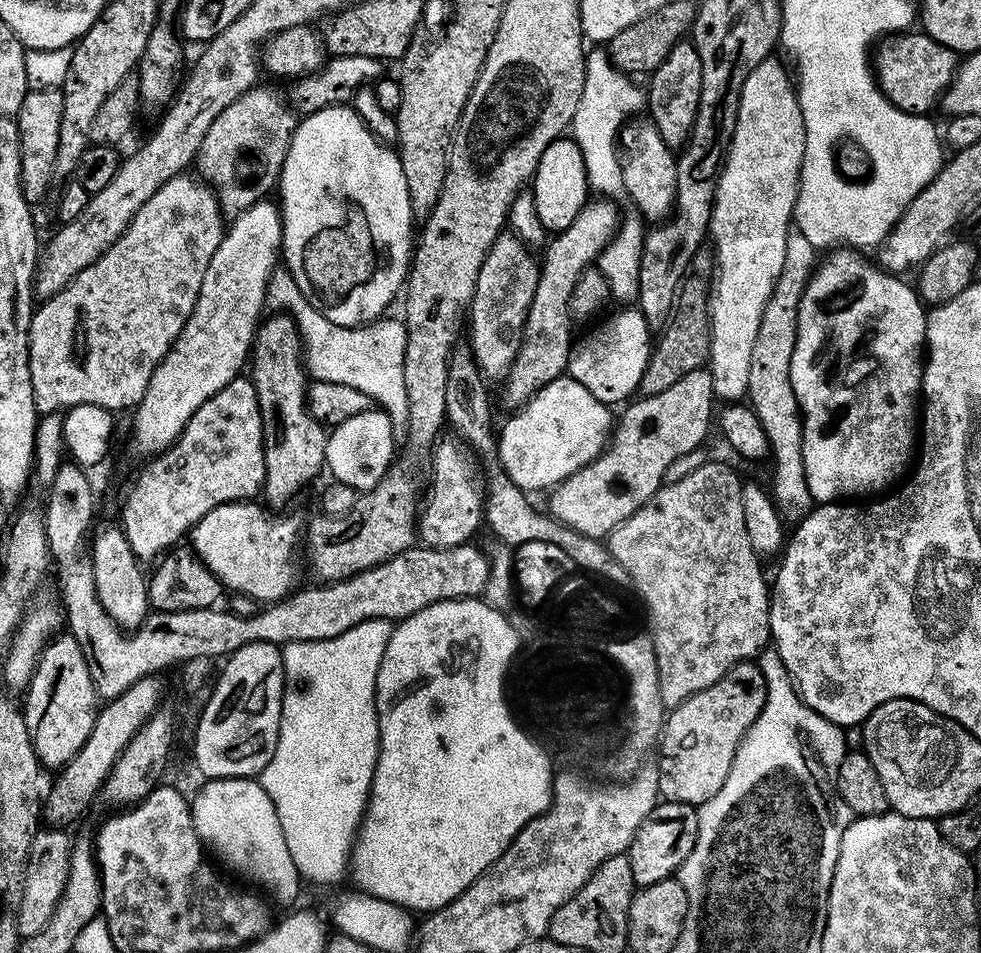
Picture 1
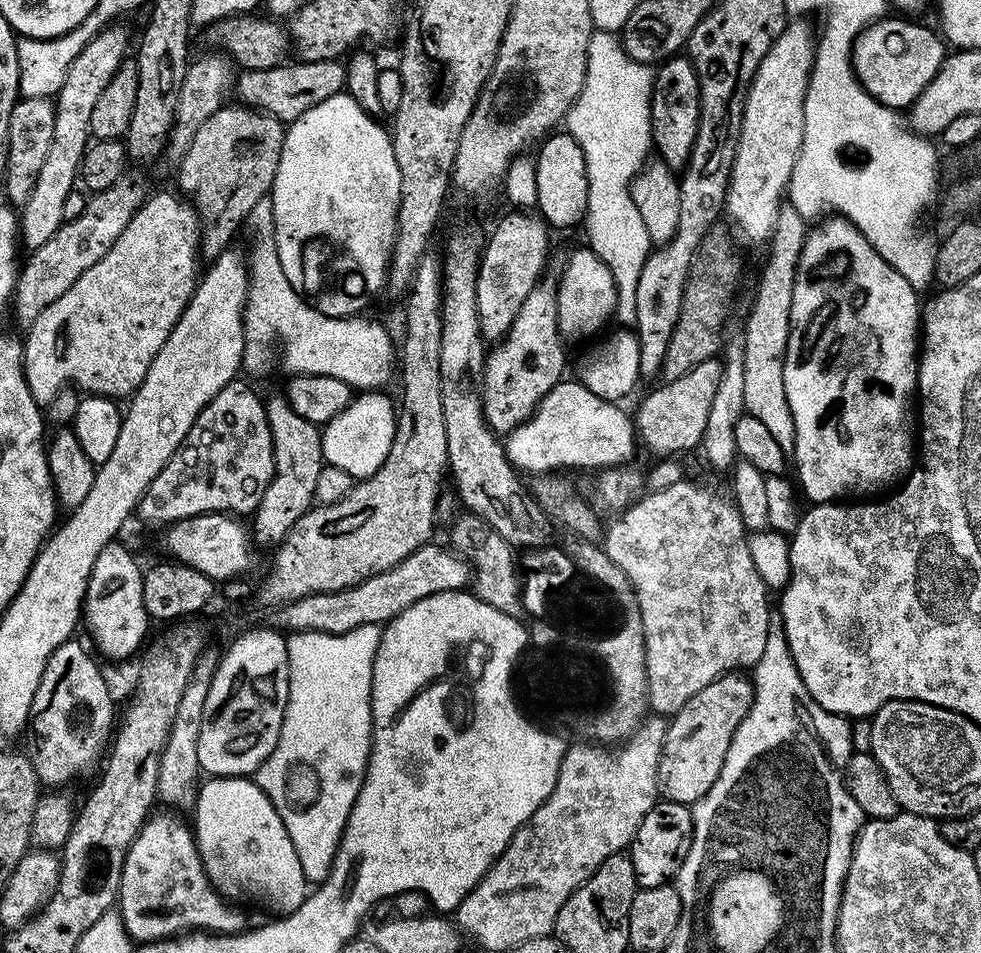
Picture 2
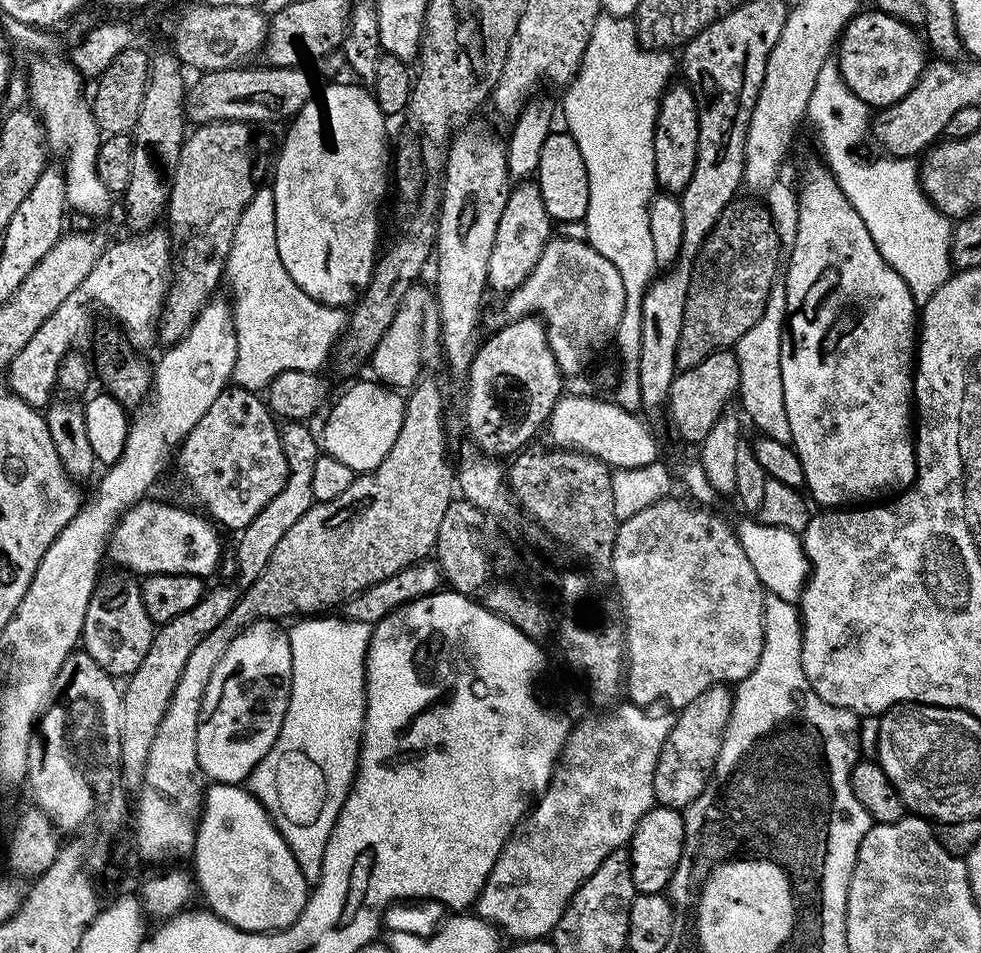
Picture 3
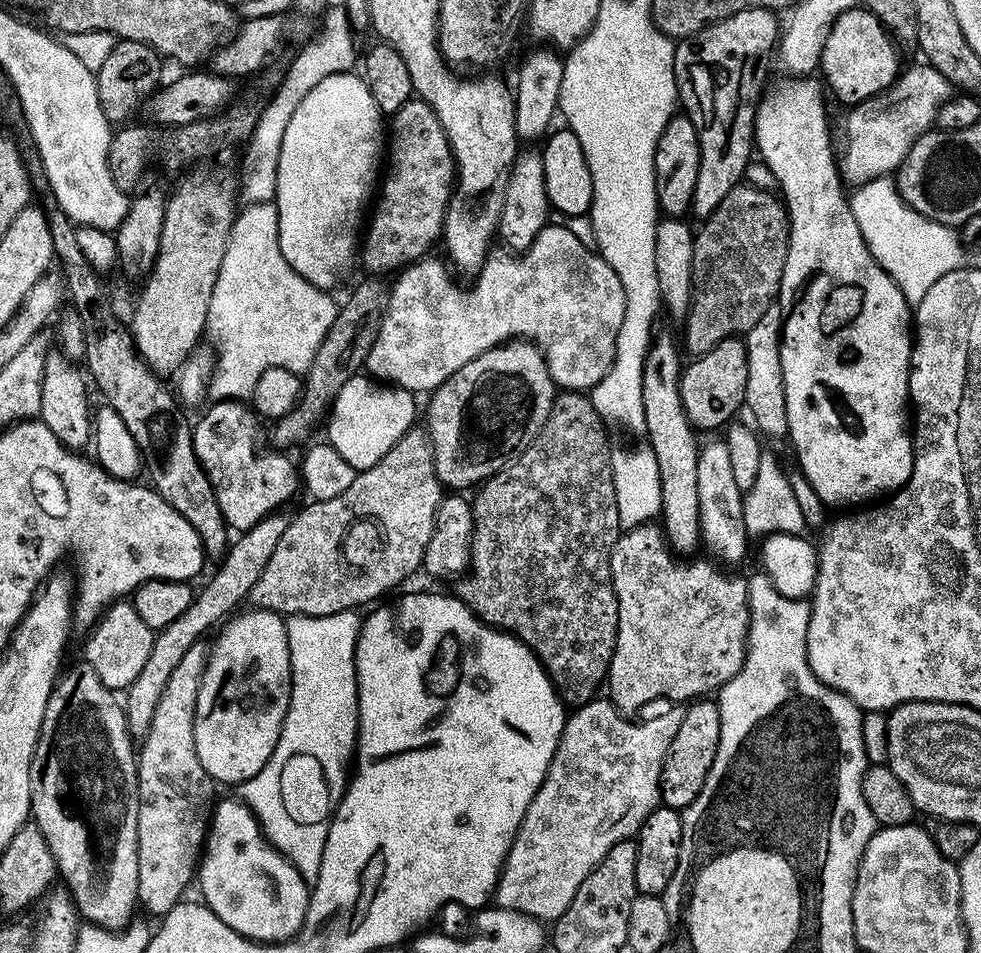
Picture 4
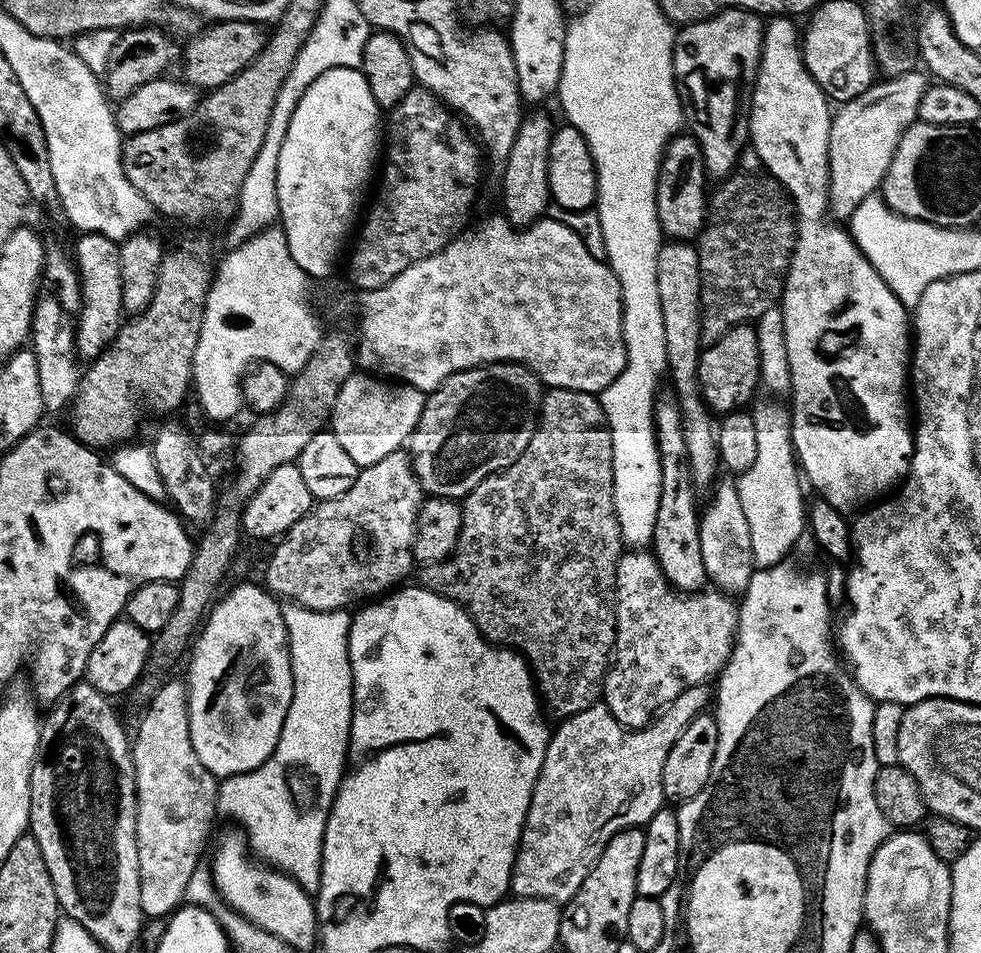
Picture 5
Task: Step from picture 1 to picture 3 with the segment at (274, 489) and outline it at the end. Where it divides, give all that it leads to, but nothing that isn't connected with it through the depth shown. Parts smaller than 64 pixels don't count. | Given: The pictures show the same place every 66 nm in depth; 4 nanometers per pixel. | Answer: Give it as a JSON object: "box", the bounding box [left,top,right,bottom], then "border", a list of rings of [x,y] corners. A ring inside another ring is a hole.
{"box":[234,422,322,586],"border":[[[288,422],[279,429],[288,471],[286,482],[278,490],[278,494],[274,494],[274,498],[270,498],[270,502],[266,502],[266,506],[262,506],[262,510],[254,514],[250,526],[239,529],[240,541],[236,544],[236,555],[234,555],[237,564],[234,580],[236,584],[240,583],[240,586],[254,583],[258,574],[266,570],[266,562],[270,562],[270,554],[274,554],[274,546],[282,542],[282,534],[286,534],[286,530],[290,530],[290,526],[294,526],[294,522],[298,522],[298,518],[302,518],[302,514],[306,514],[306,510],[310,510],[313,506],[314,462],[321,456],[322,448],[318,443],[317,433],[315,436],[307,428],[308,426],[304,422]]]}

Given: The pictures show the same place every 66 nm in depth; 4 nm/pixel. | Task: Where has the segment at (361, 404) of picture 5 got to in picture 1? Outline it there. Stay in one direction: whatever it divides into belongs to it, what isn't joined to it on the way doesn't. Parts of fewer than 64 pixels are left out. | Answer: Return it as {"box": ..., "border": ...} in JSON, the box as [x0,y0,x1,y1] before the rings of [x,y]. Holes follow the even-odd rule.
{"box":[324,410,394,493],"border":[[[369,410],[346,418],[328,432],[328,445],[324,459],[331,479],[338,484],[350,486],[356,493],[368,492],[388,473],[394,459],[392,452],[394,429],[392,420],[383,410]]]}

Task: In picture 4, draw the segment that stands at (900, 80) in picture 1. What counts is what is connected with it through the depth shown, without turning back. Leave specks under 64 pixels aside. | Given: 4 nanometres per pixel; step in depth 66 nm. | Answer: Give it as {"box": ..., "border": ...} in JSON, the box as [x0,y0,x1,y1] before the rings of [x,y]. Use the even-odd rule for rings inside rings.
{"box":[819,6,902,106],"border":[[[857,6],[851,8],[850,10],[846,10],[837,20],[833,22],[830,26],[830,34],[826,34],[826,46],[822,46],[822,54],[820,55],[820,67],[819,71],[821,73],[824,72],[824,80],[823,83],[826,85],[828,83],[828,88],[833,92],[834,95],[837,96],[840,100],[845,100],[845,105],[851,106],[854,104],[861,104],[863,100],[868,100],[872,96],[879,96],[881,92],[885,92],[885,90],[896,81],[897,76],[900,75],[902,71],[902,63],[900,64],[900,60],[896,57],[896,52],[898,53],[898,45],[895,40],[892,39],[891,36],[888,35],[887,30],[882,26],[882,22],[880,19],[876,17],[875,14],[868,11],[867,8],[863,6]]]}

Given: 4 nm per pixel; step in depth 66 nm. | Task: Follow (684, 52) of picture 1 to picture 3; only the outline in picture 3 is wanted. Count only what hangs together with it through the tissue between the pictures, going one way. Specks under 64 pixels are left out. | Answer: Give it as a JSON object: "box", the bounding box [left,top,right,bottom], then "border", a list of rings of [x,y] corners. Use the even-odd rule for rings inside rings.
{"box":[654,83,698,194],"border":[[[669,83],[660,96],[654,126],[654,174],[665,193],[679,194],[690,186],[698,162],[698,102],[687,83]]]}

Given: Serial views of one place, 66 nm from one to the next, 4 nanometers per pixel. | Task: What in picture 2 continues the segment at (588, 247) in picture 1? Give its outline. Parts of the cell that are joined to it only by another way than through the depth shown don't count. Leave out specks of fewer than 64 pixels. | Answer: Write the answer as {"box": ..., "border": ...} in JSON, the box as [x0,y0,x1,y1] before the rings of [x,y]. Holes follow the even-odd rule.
{"box":[484,279,566,434],"border":[[[541,279],[522,302],[518,318],[510,326],[504,339],[487,353],[484,361],[484,419],[497,434],[509,434],[531,419],[550,389],[562,380],[564,372],[564,347],[566,341],[560,334],[556,309],[555,279]]]}

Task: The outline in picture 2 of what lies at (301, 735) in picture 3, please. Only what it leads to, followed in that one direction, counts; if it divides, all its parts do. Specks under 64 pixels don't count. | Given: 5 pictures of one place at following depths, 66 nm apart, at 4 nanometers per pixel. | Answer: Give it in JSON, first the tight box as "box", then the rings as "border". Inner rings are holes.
{"box":[254,624,381,886],"border":[[[371,624],[370,626],[358,626],[346,634],[326,634],[325,632],[294,632],[287,637],[288,641],[288,701],[282,718],[282,730],[274,750],[262,762],[262,766],[256,769],[254,779],[256,785],[262,789],[270,798],[274,810],[284,819],[286,834],[290,834],[290,842],[294,842],[294,850],[298,854],[298,862],[302,862],[302,870],[306,878],[313,885],[319,886],[327,880],[336,852],[340,848],[340,839],[344,833],[344,827],[348,821],[350,810],[360,793],[360,787],[364,781],[364,775],[368,769],[368,759],[372,749],[372,667],[376,651],[380,645],[381,625]]]}

